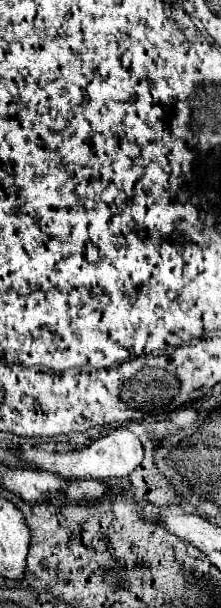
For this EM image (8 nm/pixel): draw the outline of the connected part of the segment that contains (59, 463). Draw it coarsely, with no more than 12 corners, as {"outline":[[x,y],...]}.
{"outline":[[127,428],[77,452],[19,448],[45,472],[123,478],[143,460]]}

